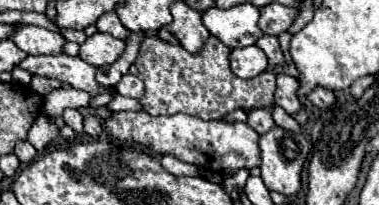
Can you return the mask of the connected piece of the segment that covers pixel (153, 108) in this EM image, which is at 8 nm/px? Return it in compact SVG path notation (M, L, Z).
M286 31L278 36L279 44L285 56L285 64L274 67L273 72L265 72L257 78L243 80L237 78L229 68L229 48L219 42L215 36L211 36L203 50L199 54L189 54L181 46L171 46L161 42L157 36L145 38L139 48L139 56L135 60L139 68L139 78L145 82L145 94L139 100L143 110L151 116L161 114L189 114L197 116L201 120L217 120L225 114L241 108L241 110L253 110L253 108L269 108L273 104L273 92L275 92L275 76L284 73L297 78L299 72L289 54L289 44L292 35Z

